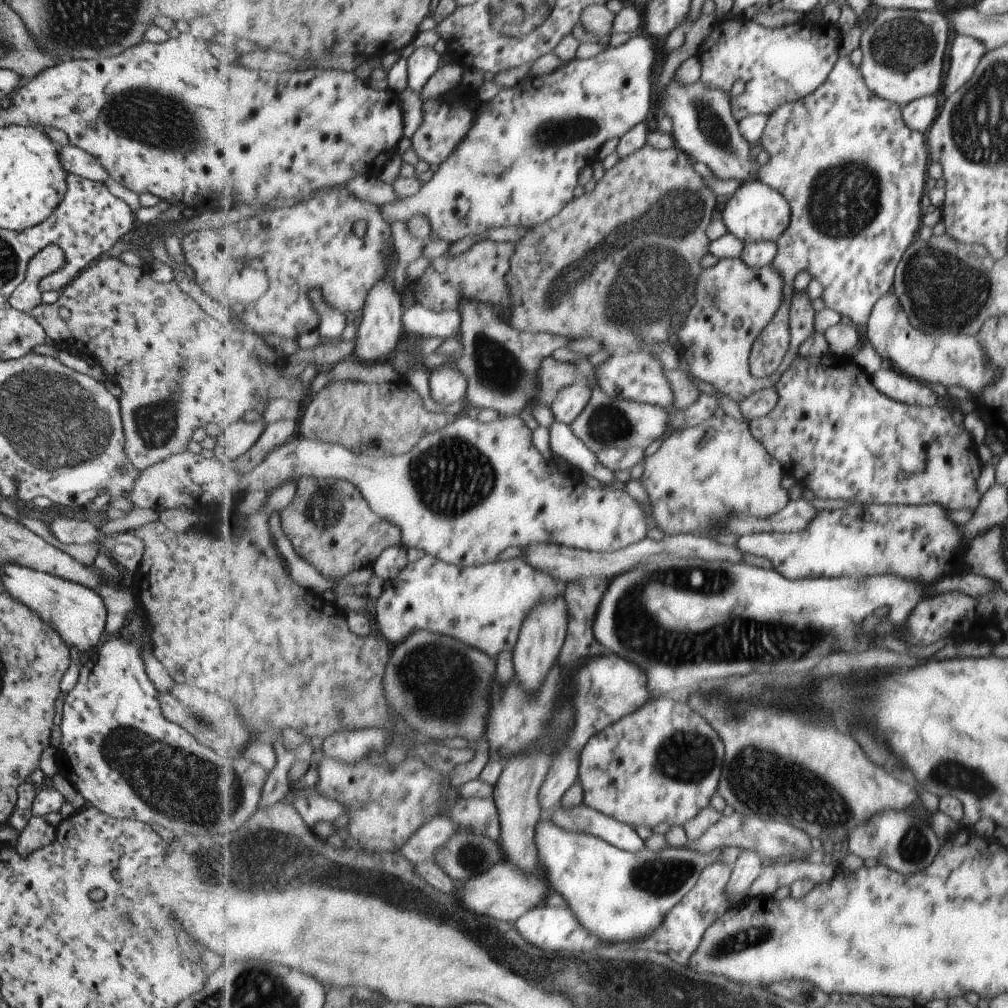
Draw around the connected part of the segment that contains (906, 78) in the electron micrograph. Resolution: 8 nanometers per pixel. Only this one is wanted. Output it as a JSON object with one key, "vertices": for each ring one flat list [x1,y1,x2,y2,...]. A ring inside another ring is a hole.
{"vertices":[[883,9,863,32,865,57,860,67,870,88,903,107,924,97,938,96,950,32,948,21,944,13,936,10]]}

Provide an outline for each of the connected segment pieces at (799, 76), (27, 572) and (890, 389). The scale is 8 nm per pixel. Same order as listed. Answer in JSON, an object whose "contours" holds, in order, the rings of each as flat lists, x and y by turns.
{"contours":[[[737,16,722,21,717,18,713,23,714,31,698,53,704,65,702,81,727,93,735,89,736,82,744,83,744,92,733,96,733,111,739,121,748,115,770,116,782,105,812,95,833,74,840,54,838,50,830,50,830,38,834,38,830,36,832,26,828,26,826,40,824,26,813,22,810,34,808,23,809,20,803,19,796,23,796,30,793,24,778,30]],[[15,564,2,565,2,568,6,590,54,627,68,648,71,645,76,646,80,654,89,649,96,649,107,621,107,608,97,591,52,573,41,573]],[[894,368,879,370,873,376,876,386,887,397,907,405,929,407,936,405,938,395,930,387,922,386,918,380,902,375]]]}

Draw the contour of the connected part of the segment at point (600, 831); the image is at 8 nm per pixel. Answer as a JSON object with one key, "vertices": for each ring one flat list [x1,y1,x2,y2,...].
{"vertices":[[585,802,570,808,559,806,551,817,565,829,603,838,627,851,639,853,647,848,646,842,632,825,597,811]]}

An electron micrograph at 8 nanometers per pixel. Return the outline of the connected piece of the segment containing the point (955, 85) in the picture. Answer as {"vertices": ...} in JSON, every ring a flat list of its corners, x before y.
{"vertices":[[956,34,950,50,949,76,942,99,956,92,973,78,988,48,976,37]]}

